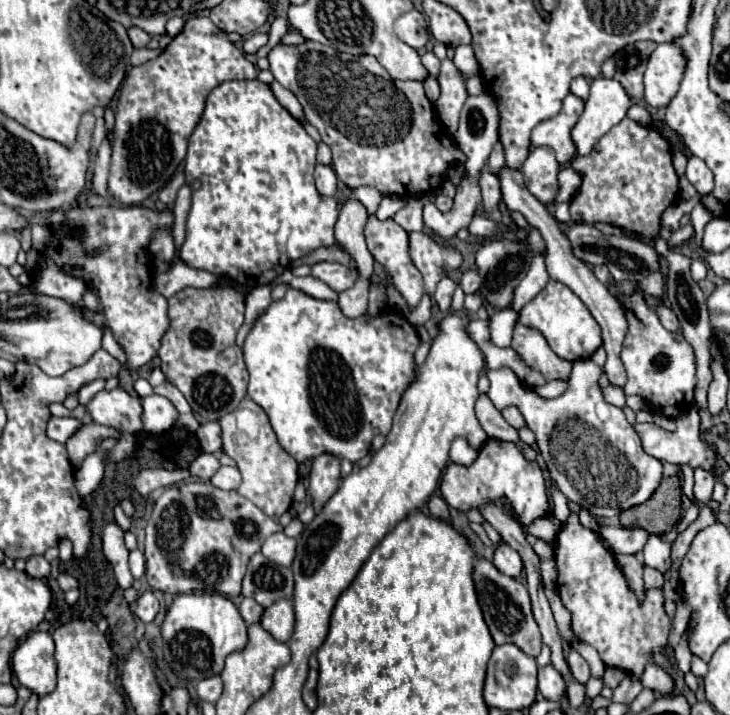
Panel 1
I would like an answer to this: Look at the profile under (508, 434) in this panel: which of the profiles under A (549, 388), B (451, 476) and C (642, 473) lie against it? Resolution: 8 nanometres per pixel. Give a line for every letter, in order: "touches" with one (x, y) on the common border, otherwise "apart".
A: apart
B: touches (516, 447)
C: touches (493, 403)

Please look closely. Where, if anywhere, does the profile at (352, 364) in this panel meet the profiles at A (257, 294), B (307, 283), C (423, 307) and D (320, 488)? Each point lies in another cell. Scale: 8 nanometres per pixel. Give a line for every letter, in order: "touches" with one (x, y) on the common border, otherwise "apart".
A: touches (254, 322)
B: touches (311, 296)
C: touches (412, 324)
D: touches (327, 454)

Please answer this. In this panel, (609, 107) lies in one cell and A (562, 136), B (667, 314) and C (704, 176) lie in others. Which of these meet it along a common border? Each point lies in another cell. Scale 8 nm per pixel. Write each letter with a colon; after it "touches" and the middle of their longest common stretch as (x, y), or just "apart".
A: touches (573, 127)
B: apart
C: apart

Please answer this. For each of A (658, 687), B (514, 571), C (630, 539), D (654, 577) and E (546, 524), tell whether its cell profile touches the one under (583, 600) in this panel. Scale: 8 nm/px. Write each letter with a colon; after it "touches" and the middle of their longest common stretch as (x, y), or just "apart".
A: touches (656, 665)
B: apart
C: touches (604, 544)
D: touches (653, 588)
E: touches (556, 534)

